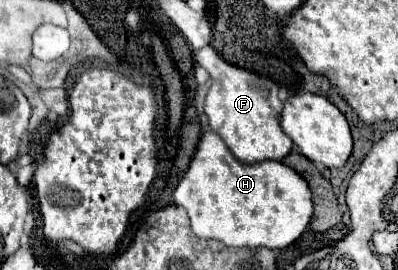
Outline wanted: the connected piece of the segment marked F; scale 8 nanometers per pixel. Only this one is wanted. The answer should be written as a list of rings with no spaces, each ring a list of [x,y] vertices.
[[[212,46],[202,48],[196,54],[196,62],[204,66],[212,78],[212,86],[204,100],[204,112],[208,116],[210,128],[220,134],[232,154],[244,164],[282,160],[290,152],[292,140],[280,128],[282,102],[278,98],[278,84],[272,78],[252,74],[250,70],[224,62]]]

